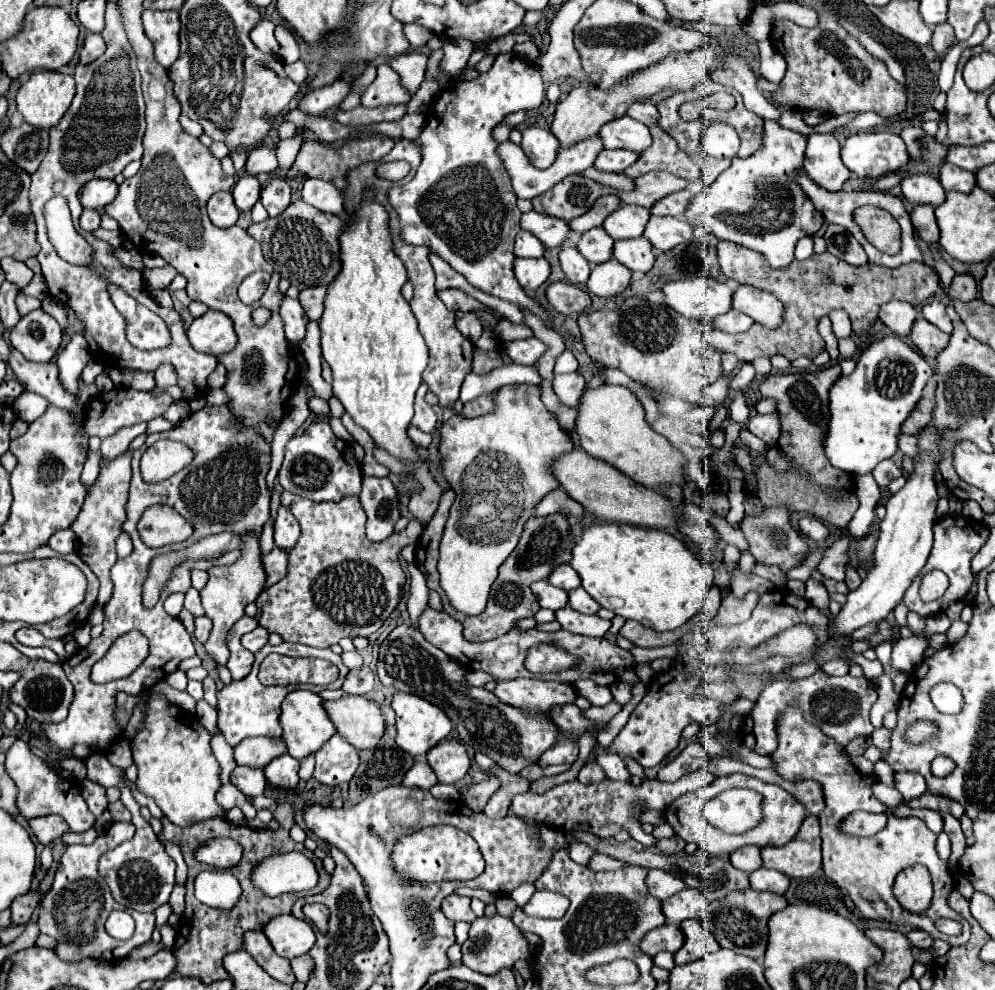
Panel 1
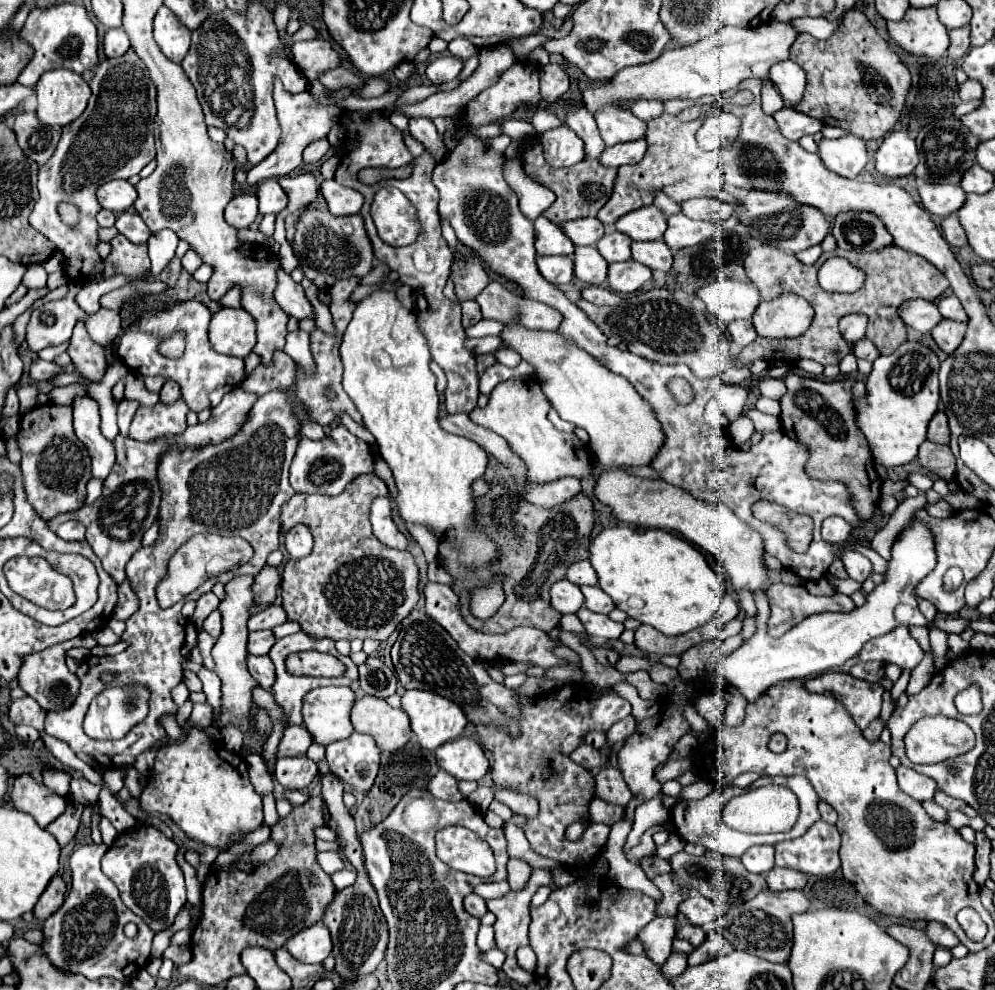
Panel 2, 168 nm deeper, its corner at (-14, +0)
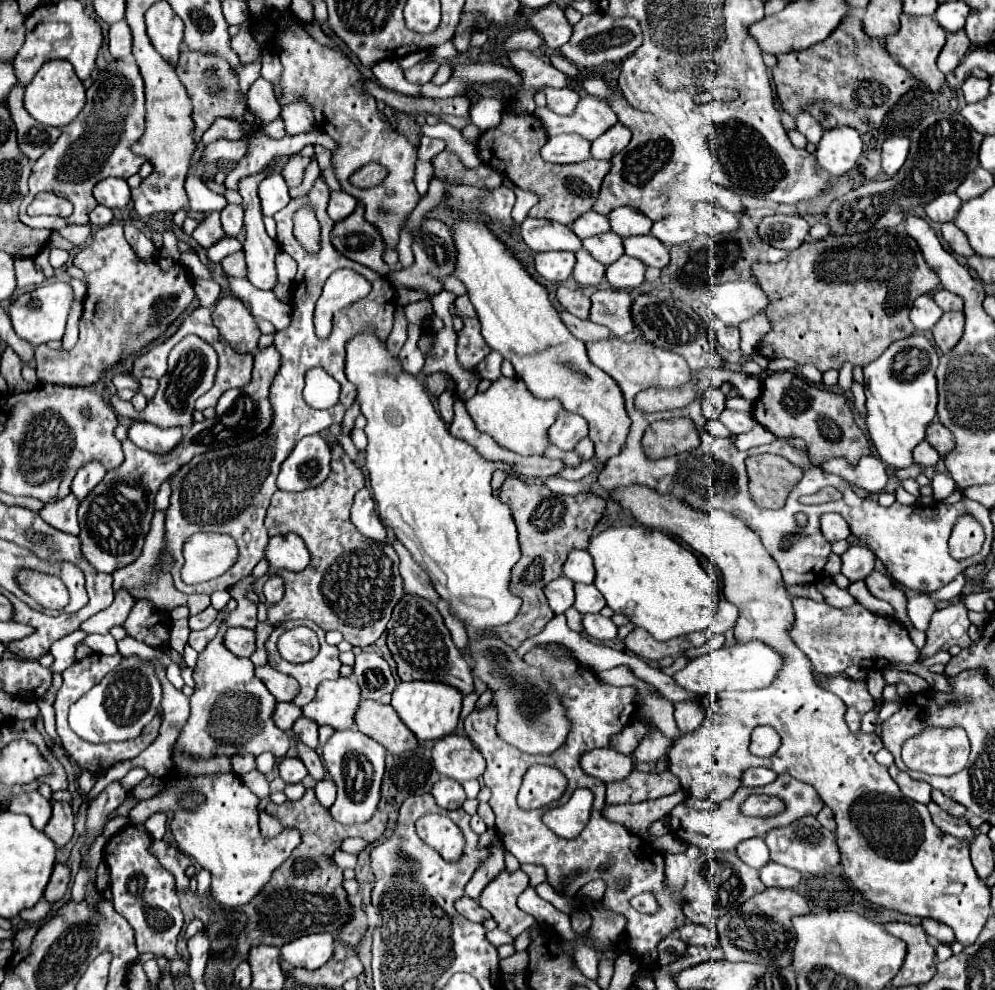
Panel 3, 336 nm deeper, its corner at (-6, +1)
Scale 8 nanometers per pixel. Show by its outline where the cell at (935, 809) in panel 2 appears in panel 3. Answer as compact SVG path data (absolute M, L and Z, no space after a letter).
M934 802L928 804L928 810L930 810L930 814L932 814L932 822L934 822L944 834L950 834L950 836L956 836L956 838L962 838L962 840L972 842L976 830L968 824L966 818L956 818L956 816L944 812L944 810L942 810L938 804L934 804Z

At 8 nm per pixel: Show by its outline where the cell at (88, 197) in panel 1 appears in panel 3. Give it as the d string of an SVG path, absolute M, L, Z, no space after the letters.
M104 178L94 186L94 198L106 208L124 208L130 202L130 186L124 178Z

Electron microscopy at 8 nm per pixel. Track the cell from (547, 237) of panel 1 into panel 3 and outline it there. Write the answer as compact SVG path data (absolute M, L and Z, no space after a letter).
M590 210L590 212L582 214L570 228L574 230L574 234L576 234L580 240L584 240L584 238L590 238L590 236L608 232L608 230L610 230L610 220L608 220L608 216Z

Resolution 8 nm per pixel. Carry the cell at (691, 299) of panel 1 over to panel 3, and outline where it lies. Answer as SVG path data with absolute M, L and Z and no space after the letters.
M726 282L712 288L710 310L728 326L738 326L740 322L760 314L768 306L764 290L754 282Z

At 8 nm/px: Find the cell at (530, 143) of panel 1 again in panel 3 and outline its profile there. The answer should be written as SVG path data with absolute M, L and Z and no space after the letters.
M578 134L550 136L542 146L542 158L552 164L574 164L590 158L590 142Z

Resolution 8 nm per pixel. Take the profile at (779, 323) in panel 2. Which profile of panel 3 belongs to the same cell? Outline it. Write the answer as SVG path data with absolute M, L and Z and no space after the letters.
M758 314L746 322L742 322L740 326L740 334L742 334L742 344L740 344L740 350L742 354L750 356L752 352L756 352L758 348L758 342L766 336L766 332L770 330L770 320L764 316L764 314Z

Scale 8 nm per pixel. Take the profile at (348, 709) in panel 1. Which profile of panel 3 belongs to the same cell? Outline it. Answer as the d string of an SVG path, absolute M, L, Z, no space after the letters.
M362 700L356 712L356 726L362 734L374 738L390 754L402 754L418 746L416 736L400 720L392 706L376 700Z

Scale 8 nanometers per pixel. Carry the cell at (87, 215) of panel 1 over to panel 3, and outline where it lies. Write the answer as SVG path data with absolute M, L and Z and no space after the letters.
M96 206L92 212L90 212L90 224L96 224L96 226L106 226L112 222L112 210L106 208L106 206Z

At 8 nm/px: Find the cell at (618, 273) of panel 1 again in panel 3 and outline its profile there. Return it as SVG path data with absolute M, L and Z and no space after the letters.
M622 256L614 264L606 268L606 280L610 282L612 288L624 288L624 290L634 290L644 282L644 272L646 266L632 256Z

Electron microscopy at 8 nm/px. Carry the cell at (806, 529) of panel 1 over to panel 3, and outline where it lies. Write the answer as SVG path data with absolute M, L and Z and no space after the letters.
M824 514L822 516L822 534L826 536L828 542L844 540L850 536L848 522L840 514Z

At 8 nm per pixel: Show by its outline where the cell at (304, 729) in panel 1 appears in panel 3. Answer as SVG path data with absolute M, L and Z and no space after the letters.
M352 678L326 680L318 686L316 698L302 708L304 716L322 724L330 724L334 730L354 728L354 714L360 704L360 690Z

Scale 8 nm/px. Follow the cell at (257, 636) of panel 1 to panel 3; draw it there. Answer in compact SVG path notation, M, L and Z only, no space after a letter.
M228 628L224 634L224 646L240 658L248 658L254 652L254 642L256 642L256 634L254 630L246 630L246 628Z

